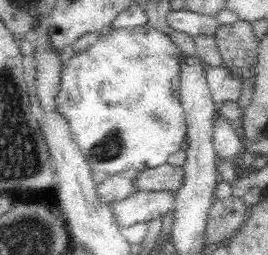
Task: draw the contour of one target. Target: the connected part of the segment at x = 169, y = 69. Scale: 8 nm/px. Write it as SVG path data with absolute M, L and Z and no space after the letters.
M145 24L131 29L115 28L65 64L57 94L58 112L69 121L69 133L92 170L117 175L157 168L180 149L187 138L186 116L179 95L182 55L167 34Z

